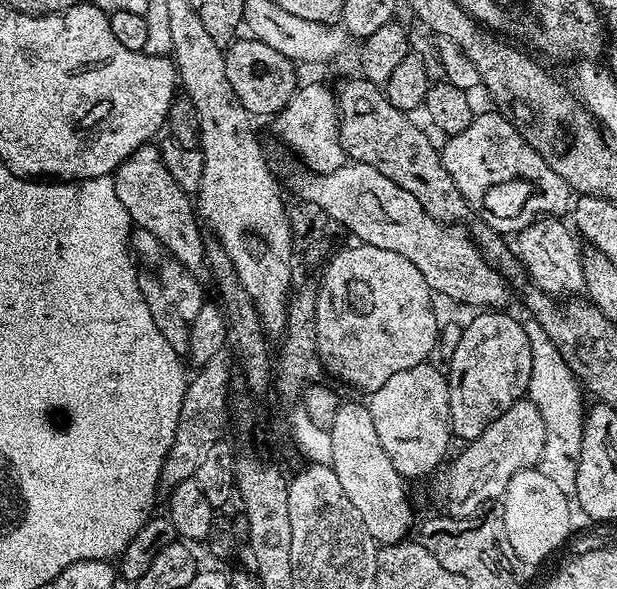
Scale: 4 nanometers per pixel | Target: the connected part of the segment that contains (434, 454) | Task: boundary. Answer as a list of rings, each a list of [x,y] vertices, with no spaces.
[[[432,363],[410,367],[393,375],[368,398],[371,423],[379,434],[379,444],[387,451],[391,467],[402,479],[425,477],[445,457],[451,442],[449,428],[449,382]]]

